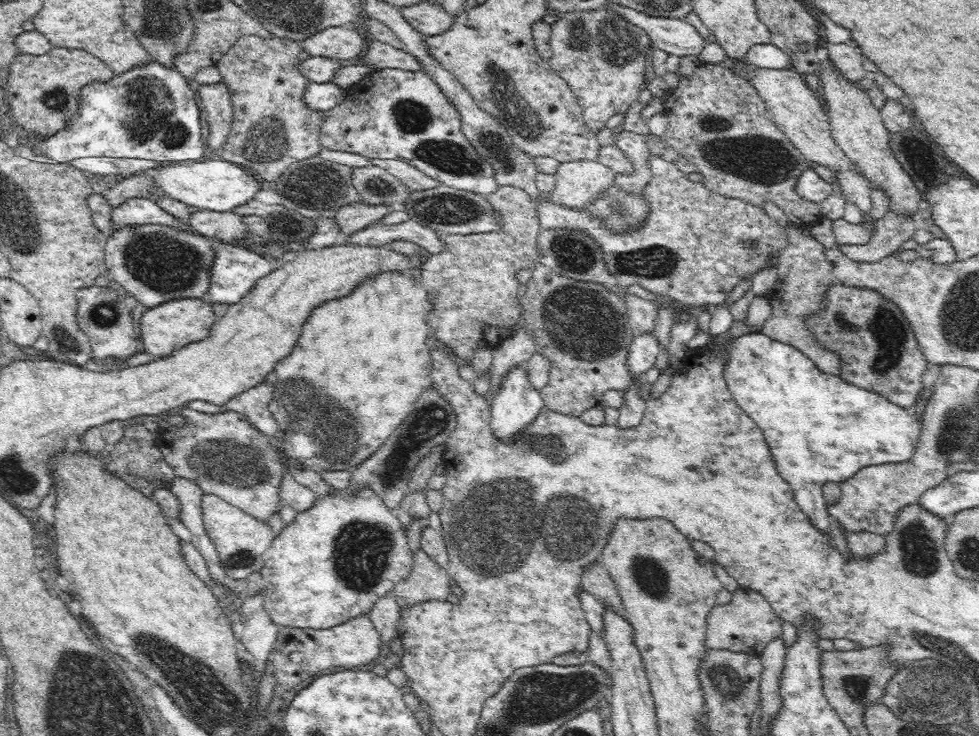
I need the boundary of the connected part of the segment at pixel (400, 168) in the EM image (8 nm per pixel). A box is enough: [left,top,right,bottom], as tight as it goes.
[370,159,441,191]

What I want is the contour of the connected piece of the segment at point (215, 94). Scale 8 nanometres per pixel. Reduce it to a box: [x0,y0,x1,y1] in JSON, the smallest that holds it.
[200,82,233,150]

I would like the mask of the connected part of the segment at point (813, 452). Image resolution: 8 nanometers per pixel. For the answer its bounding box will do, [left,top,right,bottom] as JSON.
[724,333,920,534]

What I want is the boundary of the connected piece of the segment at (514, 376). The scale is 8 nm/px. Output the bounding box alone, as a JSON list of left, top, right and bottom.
[491,368,544,446]

